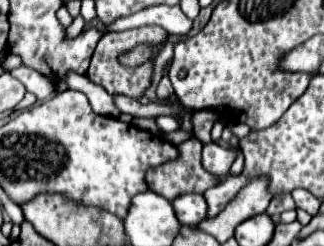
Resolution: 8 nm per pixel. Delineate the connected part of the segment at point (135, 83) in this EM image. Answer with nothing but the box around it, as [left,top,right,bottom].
[88,27,168,99]

